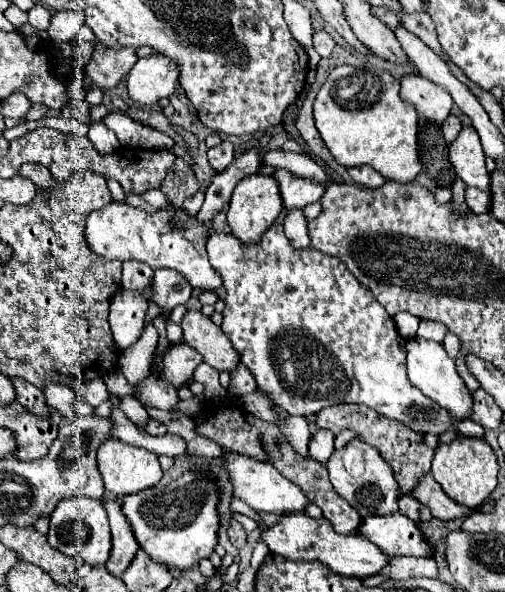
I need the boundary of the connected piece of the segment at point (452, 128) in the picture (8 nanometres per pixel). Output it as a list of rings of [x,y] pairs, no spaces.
[[[451,114],[451,116],[443,122],[443,126],[441,126],[441,128],[443,128],[443,136],[445,136],[445,140],[451,144],[451,142],[457,138],[457,134],[461,132],[461,128],[463,128],[463,126],[461,126],[459,116],[453,116],[453,114]]]

